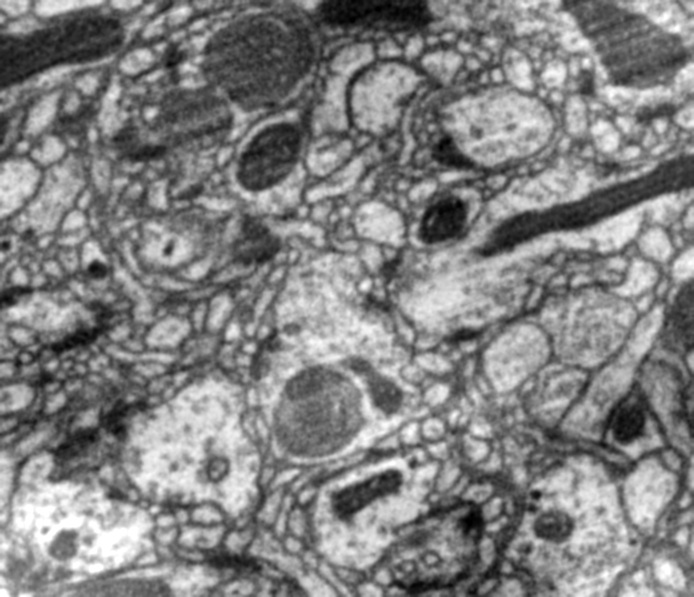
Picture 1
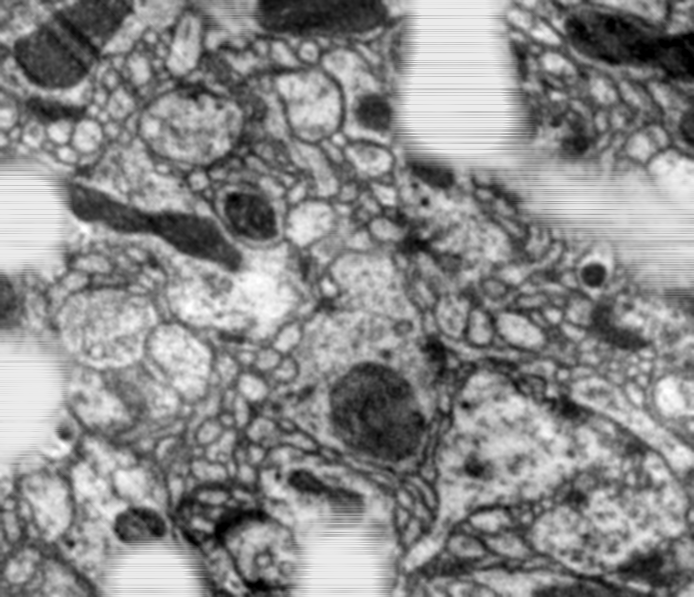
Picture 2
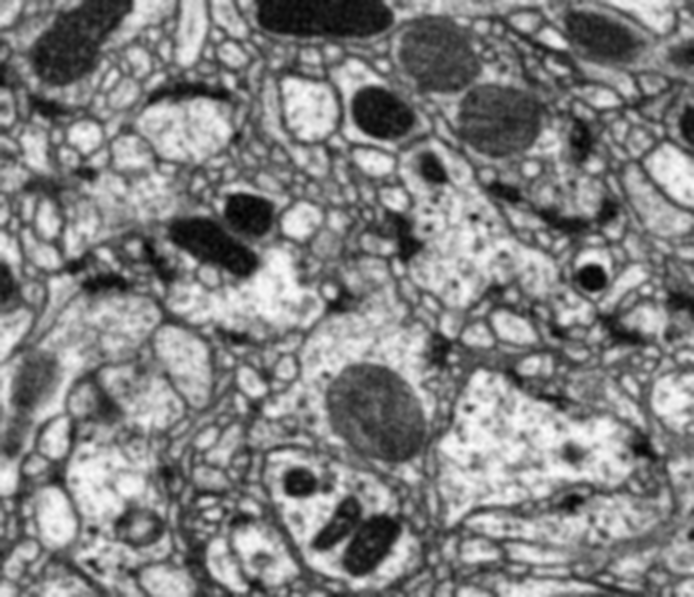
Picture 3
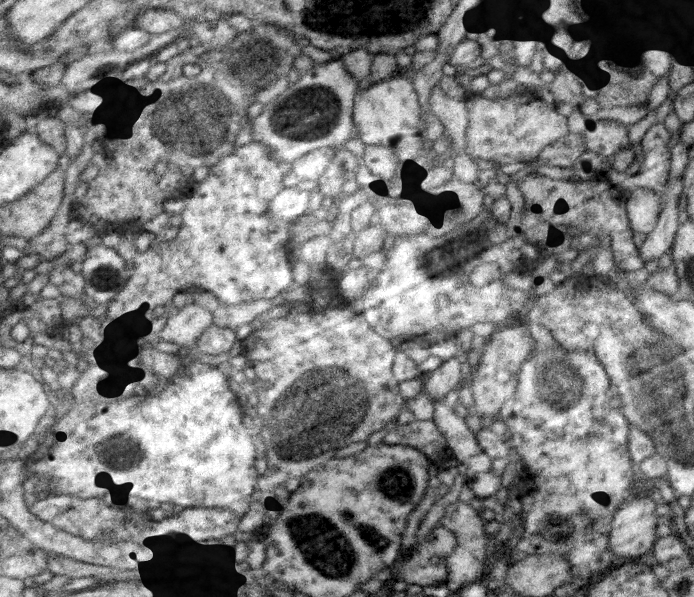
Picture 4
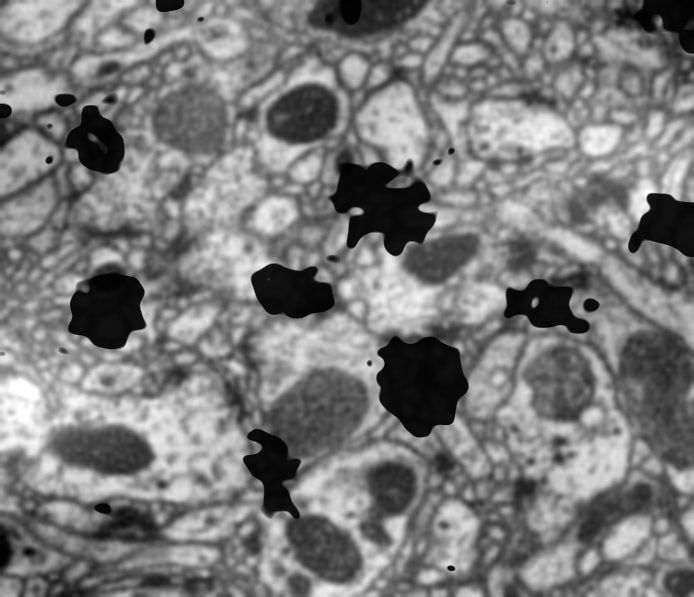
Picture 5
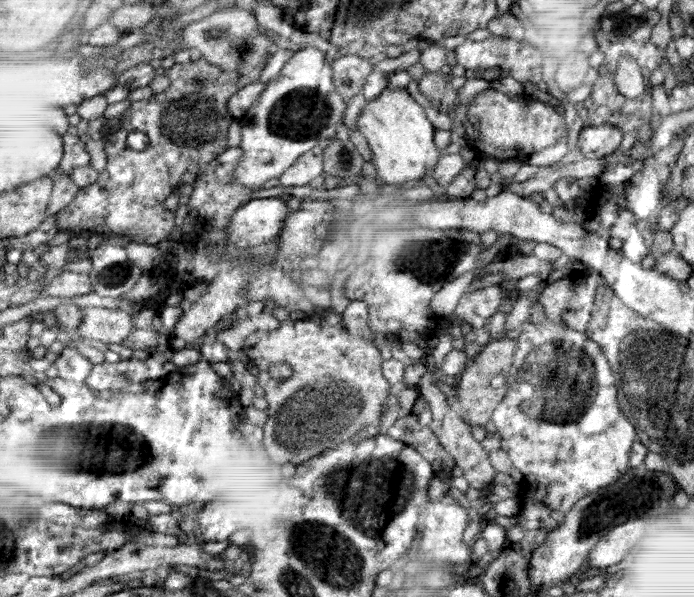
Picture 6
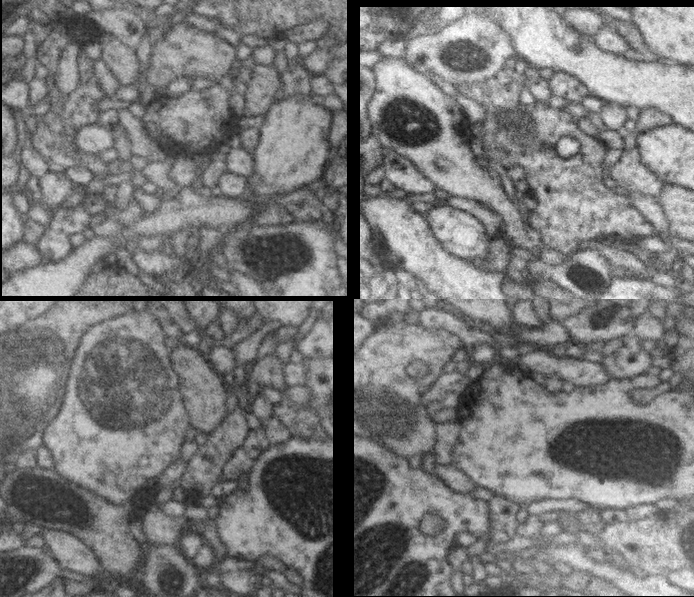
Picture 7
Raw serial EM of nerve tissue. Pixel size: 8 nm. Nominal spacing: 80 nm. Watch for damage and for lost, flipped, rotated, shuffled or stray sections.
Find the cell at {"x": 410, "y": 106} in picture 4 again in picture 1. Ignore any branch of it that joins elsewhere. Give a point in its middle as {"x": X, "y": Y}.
{"x": 377, "y": 98}

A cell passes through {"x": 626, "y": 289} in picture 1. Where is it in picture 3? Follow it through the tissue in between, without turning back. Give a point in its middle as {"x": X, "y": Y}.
{"x": 44, "y": 256}

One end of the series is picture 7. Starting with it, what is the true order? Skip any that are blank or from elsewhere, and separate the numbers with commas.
7, 6, 5, 4, 3, 2, 1

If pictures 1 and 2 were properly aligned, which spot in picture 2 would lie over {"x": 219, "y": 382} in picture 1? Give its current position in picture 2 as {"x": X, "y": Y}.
{"x": 474, "y": 382}

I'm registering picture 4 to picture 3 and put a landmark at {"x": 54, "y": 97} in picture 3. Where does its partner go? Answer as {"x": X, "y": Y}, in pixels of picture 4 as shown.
{"x": 639, "y": 97}

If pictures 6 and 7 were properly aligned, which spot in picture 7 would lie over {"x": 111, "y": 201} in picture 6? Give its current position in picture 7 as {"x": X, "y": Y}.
{"x": 594, "y": 207}

